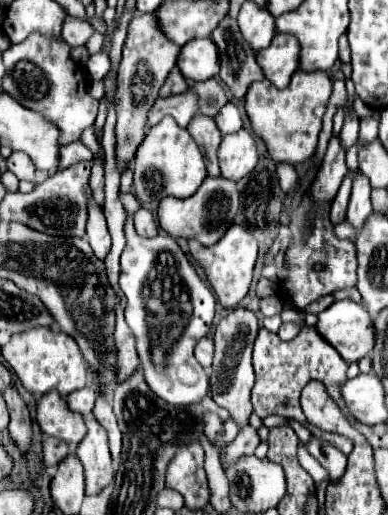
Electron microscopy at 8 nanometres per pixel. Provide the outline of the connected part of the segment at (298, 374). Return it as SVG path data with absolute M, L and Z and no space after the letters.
M303 327L301 333L293 339L293 341L281 341L275 333L269 333L267 329L259 329L259 335L255 339L255 347L253 347L253 369L255 369L255 387L253 387L253 395L251 395L251 403L253 403L253 413L257 413L259 417L267 417L267 415L281 415L281 417L289 417L295 419L303 425L309 425L311 435L317 435L321 439L333 441L337 447L341 447L341 437L321 431L315 425L311 425L301 407L299 407L299 395L301 389L317 379L321 383L325 383L329 395L334 401L337 401L341 411L347 411L347 407L343 405L343 395L341 395L341 387L347 381L347 363L341 359L341 355L325 343L325 339L319 335L319 331L315 327Z

